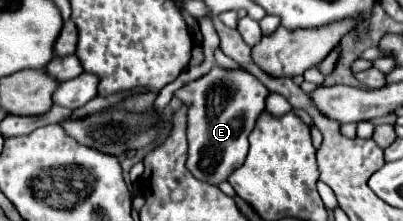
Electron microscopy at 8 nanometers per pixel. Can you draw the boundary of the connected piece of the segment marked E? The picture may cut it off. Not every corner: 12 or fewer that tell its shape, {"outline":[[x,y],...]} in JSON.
{"outline":[[214,66],[188,106],[188,170],[218,186],[248,154],[268,88]]}

